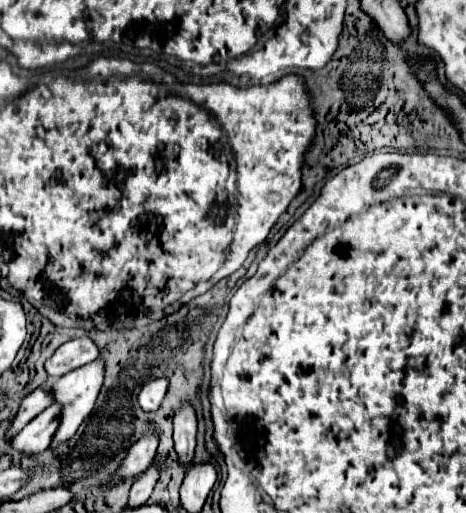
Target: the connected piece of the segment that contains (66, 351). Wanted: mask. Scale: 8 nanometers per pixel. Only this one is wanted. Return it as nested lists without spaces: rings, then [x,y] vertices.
[[[88,337],[72,339],[56,349],[56,353],[46,363],[46,371],[50,377],[60,377],[86,363],[92,363],[94,359],[98,359],[98,355],[100,355],[100,349],[92,339]]]

